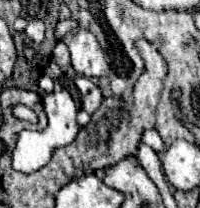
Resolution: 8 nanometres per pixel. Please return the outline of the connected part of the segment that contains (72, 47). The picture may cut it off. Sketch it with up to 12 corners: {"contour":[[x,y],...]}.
{"contour":[[91,31],[69,39],[79,75],[109,77],[111,67]]}

